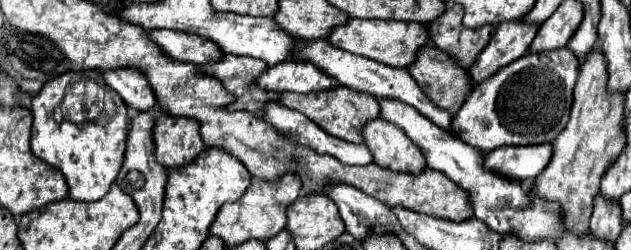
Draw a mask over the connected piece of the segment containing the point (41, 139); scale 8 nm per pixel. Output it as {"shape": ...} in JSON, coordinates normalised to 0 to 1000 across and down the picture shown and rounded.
{"shape":[[[100,292],[97,308],[74,324],[52,388],[52,524],[49,524],[49,604],[65,644],[74,644],[78,660],[90,668],[109,748],[109,796],[116,804],[157,804],[179,724],[189,700],[189,676],[195,660],[195,620],[201,588],[201,492],[208,492],[204,436],[193,392],[179,360],[176,392],[185,420],[185,452],[173,468],[160,468],[154,492],[100,492],[87,476],[87,444],[94,436],[94,412],[100,404],[103,356],[109,340],[109,316],[119,316],[119,300]]]}

